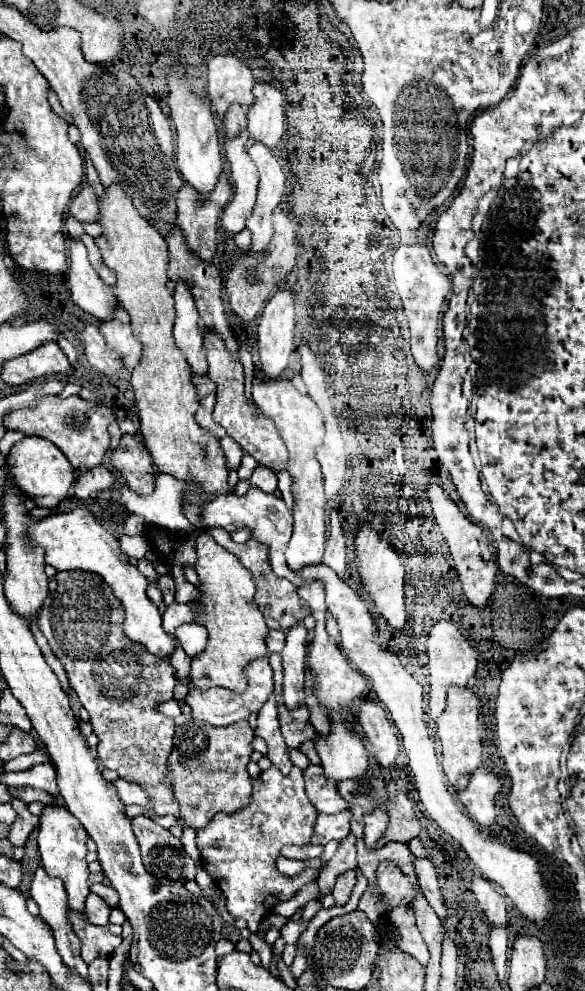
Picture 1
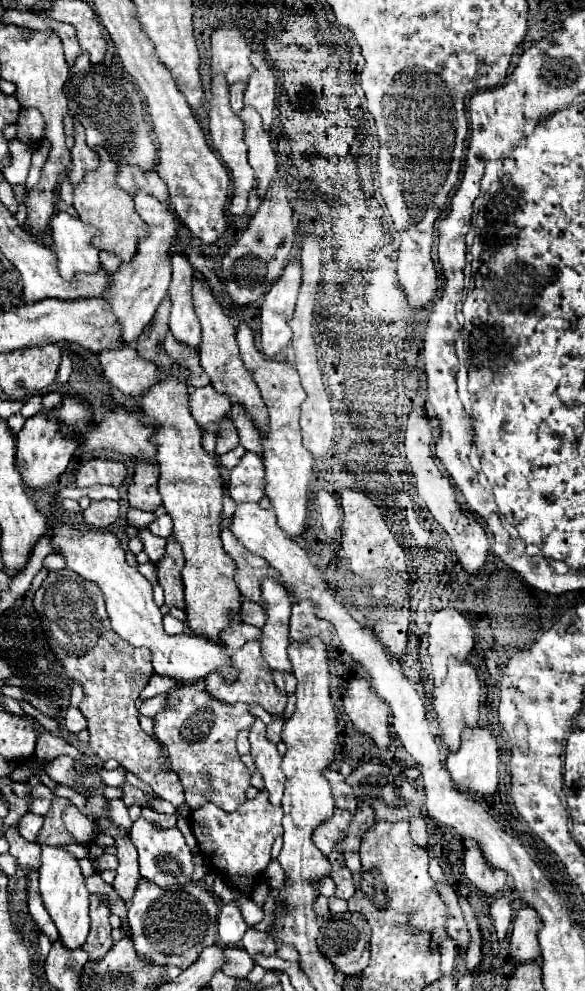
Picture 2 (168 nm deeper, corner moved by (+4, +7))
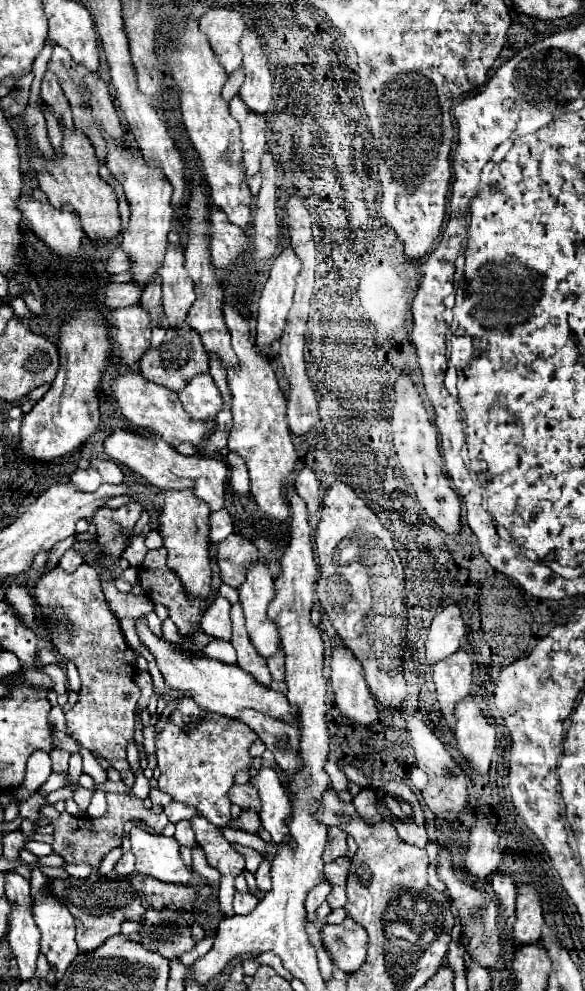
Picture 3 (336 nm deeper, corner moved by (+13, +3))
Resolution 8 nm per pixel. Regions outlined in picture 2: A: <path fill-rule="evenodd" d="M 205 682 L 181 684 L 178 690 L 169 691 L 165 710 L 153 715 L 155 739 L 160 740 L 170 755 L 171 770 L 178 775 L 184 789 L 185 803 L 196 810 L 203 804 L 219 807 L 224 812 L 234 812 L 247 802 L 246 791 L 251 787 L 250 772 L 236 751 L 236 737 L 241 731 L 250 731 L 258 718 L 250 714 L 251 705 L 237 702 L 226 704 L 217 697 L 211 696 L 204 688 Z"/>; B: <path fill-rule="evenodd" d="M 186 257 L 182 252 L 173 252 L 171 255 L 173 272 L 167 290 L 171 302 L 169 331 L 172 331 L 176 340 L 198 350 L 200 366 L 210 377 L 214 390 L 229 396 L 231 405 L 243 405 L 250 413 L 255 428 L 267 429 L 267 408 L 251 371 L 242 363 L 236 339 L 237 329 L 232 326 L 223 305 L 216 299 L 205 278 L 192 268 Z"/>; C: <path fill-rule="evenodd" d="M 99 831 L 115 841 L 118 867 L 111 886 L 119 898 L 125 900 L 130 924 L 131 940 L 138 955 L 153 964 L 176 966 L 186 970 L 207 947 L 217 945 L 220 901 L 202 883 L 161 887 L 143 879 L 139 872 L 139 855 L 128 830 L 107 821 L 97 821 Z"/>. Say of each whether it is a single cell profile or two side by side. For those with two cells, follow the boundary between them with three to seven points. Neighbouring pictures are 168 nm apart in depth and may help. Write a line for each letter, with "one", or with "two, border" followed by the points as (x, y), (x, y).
A: one
B: two, border (196, 272), (193, 277), (191, 294), (201, 335), (197, 349)
C: two, border (141, 877), (134, 890), (128, 903)

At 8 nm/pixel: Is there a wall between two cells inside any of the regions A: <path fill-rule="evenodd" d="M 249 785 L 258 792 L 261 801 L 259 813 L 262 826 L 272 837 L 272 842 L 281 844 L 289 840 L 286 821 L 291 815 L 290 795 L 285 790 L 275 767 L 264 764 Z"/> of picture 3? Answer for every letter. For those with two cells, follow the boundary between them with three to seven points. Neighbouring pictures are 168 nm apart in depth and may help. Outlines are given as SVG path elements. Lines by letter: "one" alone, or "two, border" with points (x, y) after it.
A: one

